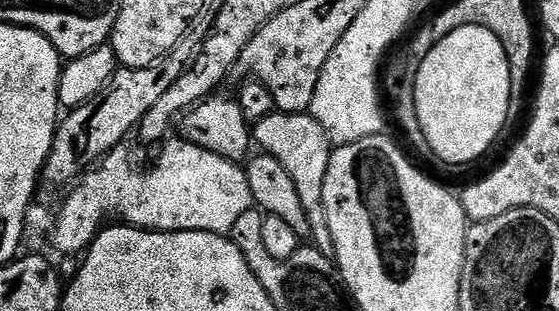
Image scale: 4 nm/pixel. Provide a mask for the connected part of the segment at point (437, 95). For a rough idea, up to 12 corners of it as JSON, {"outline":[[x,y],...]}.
{"outline":[[485,28],[449,32],[415,73],[436,159],[475,162],[508,125],[511,73]]}

